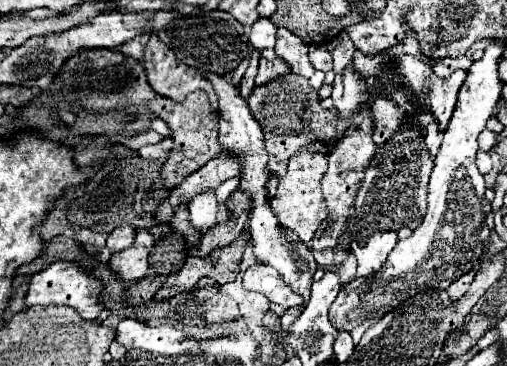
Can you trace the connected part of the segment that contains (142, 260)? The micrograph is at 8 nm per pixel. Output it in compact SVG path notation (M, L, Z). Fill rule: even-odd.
M140 230L130 248L112 254L108 268L126 282L140 280L148 270L148 254L152 244L154 244L154 236L148 230Z

